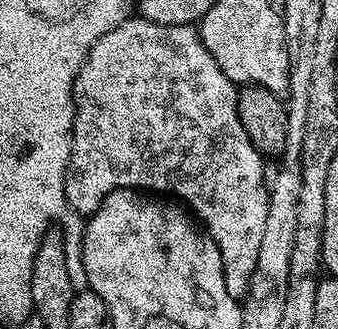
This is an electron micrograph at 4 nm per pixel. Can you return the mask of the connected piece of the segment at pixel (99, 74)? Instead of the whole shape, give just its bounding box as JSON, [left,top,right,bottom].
[64,16,270,299]

